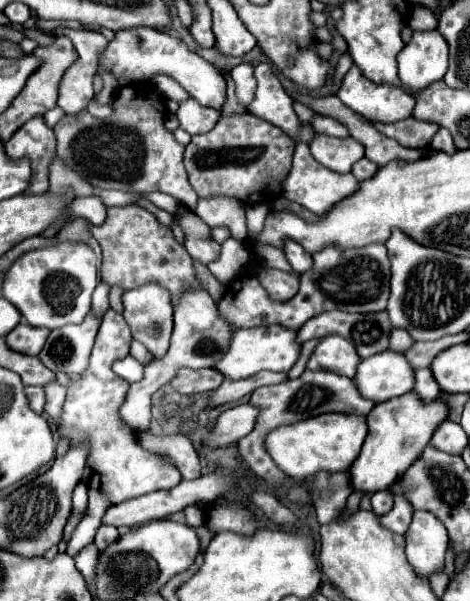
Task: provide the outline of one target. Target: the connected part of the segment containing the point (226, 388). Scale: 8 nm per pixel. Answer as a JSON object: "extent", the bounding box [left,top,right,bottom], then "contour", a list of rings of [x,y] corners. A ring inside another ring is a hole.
{"extent":[207,372,287,410],"contour":[[[261,372],[261,374],[255,374],[245,380],[225,378],[217,390],[209,392],[209,396],[207,396],[209,406],[207,408],[211,410],[211,408],[223,406],[227,402],[235,402],[235,400],[255,392],[261,386],[269,386],[269,384],[277,384],[277,382],[285,382],[285,380],[287,380],[287,374],[277,374],[277,372]]]}

